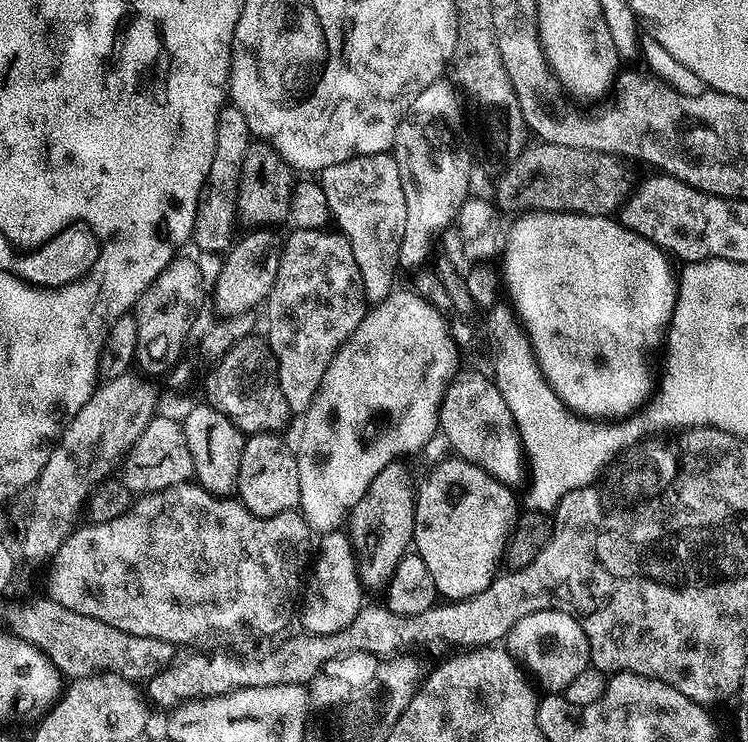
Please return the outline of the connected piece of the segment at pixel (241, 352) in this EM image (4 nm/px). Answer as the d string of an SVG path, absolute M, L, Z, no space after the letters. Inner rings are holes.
M253 334L236 340L230 350L215 361L216 368L208 372L204 380L207 403L226 414L245 434L261 430L279 433L280 427L290 419L286 398L282 398L282 386L278 382L276 359L272 347L263 335Z

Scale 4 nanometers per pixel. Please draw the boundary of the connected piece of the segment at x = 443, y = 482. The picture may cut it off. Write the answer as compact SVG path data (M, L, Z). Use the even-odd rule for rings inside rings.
M449 455L449 460L440 460L428 473L424 476L424 481L419 481L416 488L416 505L414 506L414 532L412 534L411 547L420 555L422 562L426 562L426 570L430 570L430 578L434 578L434 586L437 593L445 601L449 600L465 600L474 594L482 594L482 590L486 590L486 586L490 586L498 575L499 560L502 556L504 543L508 540L508 534L512 531L512 525L518 515L518 502L512 498L512 488L503 484L501 480L496 480L486 470L482 470L476 464L470 463L469 460L462 460L459 456Z

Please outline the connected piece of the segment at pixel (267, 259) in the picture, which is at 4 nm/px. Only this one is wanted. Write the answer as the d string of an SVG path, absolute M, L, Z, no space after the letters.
M252 230L249 236L241 235L226 253L224 265L216 276L216 308L221 317L242 314L251 308L259 309L267 301L278 274L282 240L272 230Z

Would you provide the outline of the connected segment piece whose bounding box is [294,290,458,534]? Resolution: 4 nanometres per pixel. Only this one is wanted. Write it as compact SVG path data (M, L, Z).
M393 290L382 303L369 307L365 311L362 322L354 330L354 334L344 344L336 348L334 358L330 362L330 366L326 370L326 374L322 378L322 382L318 386L318 390L314 394L314 398L310 402L310 406L302 414L304 420L304 429L300 432L300 441L295 441L294 451L296 461L298 462L298 482L300 483L300 502L299 511L302 513L304 521L308 527L317 533L337 531L347 521L349 512L358 502L358 498L362 498L362 494L366 494L366 486L370 486L370 482L374 480L374 474L398 455L402 451L408 450L416 452L423 444L428 444L432 440L432 435L437 435L440 427L439 400L443 396L443 388L448 380L454 376L458 370L456 365L457 347L455 341L448 336L446 332L446 324L443 321L443 313L437 311L430 302L423 300L415 290L408 292L400 292Z

